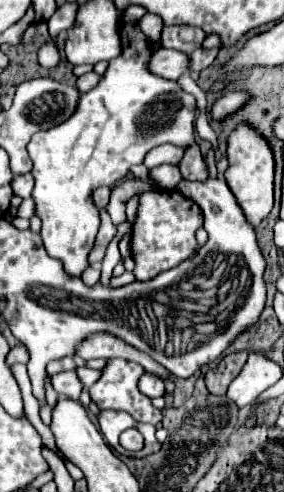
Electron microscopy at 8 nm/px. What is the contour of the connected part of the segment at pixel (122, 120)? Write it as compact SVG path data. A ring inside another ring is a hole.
M137 22L123 24L121 26L121 46L123 46L121 56L109 62L109 68L103 74L103 80L99 82L99 86L95 86L87 94L81 94L79 106L67 122L47 132L37 132L27 146L29 156L33 160L33 170L31 170L35 178L33 200L37 206L37 216L43 222L41 238L45 242L47 254L51 258L61 260L69 276L81 278L81 274L89 268L89 252L93 250L95 236L99 230L99 210L95 208L91 200L93 190L99 186L113 186L115 182L123 180L129 168L133 164L141 164L145 154L159 144L167 144L167 142L177 146L195 144L193 124L195 124L197 100L195 96L183 92L177 82L153 76L147 70L147 58L151 56L149 42L151 40L145 38Z

